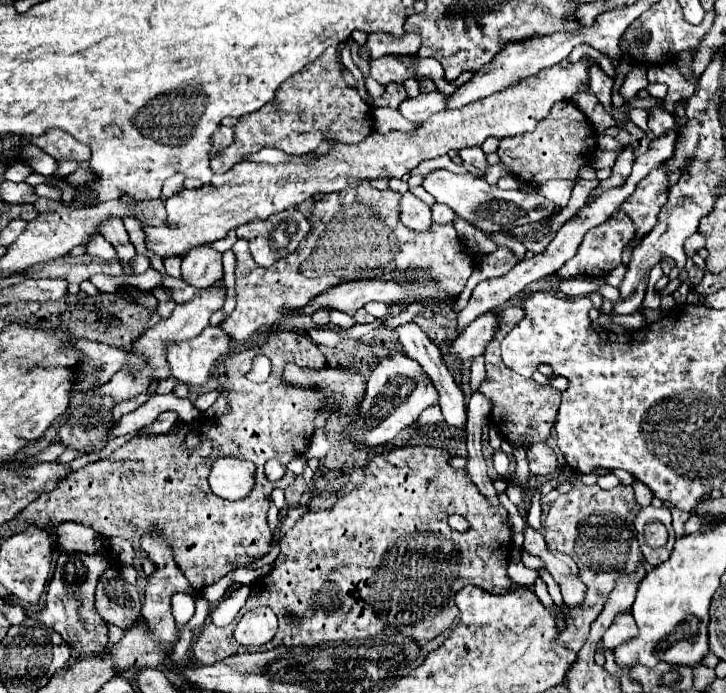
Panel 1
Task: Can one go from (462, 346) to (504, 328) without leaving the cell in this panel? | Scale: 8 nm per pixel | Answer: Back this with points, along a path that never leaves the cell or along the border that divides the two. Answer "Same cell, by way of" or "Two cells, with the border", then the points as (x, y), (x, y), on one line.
Two cells, with the border (484, 355), (486, 351), (486, 346), (489, 345), (490, 340), (492, 340), (494, 334), (497, 333), (497, 329), (500, 323), (499, 316), (496, 312)

